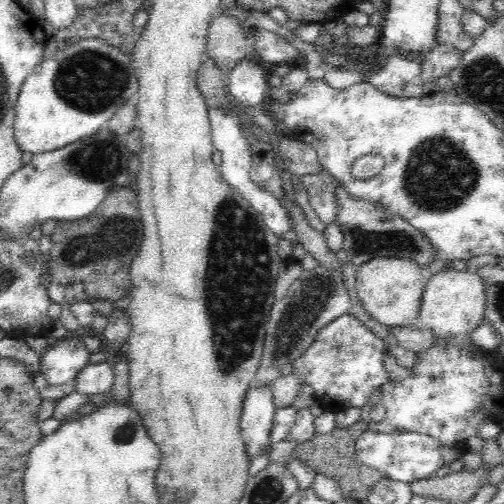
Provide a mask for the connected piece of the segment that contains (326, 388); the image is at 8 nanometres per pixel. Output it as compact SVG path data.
M352 314L339 316L326 328L322 328L316 335L315 342L298 358L291 360L291 372L301 376L305 384L314 390L316 403L325 410L348 410L348 408L360 408L368 404L368 398L389 379L387 370L384 368L384 354L386 344L380 336L376 336Z

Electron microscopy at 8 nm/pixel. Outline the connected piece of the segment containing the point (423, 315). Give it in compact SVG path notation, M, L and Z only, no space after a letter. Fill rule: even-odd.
M446 268L429 276L422 300L416 327L428 328L437 337L470 336L483 322L486 304L486 289L475 269L465 271Z

